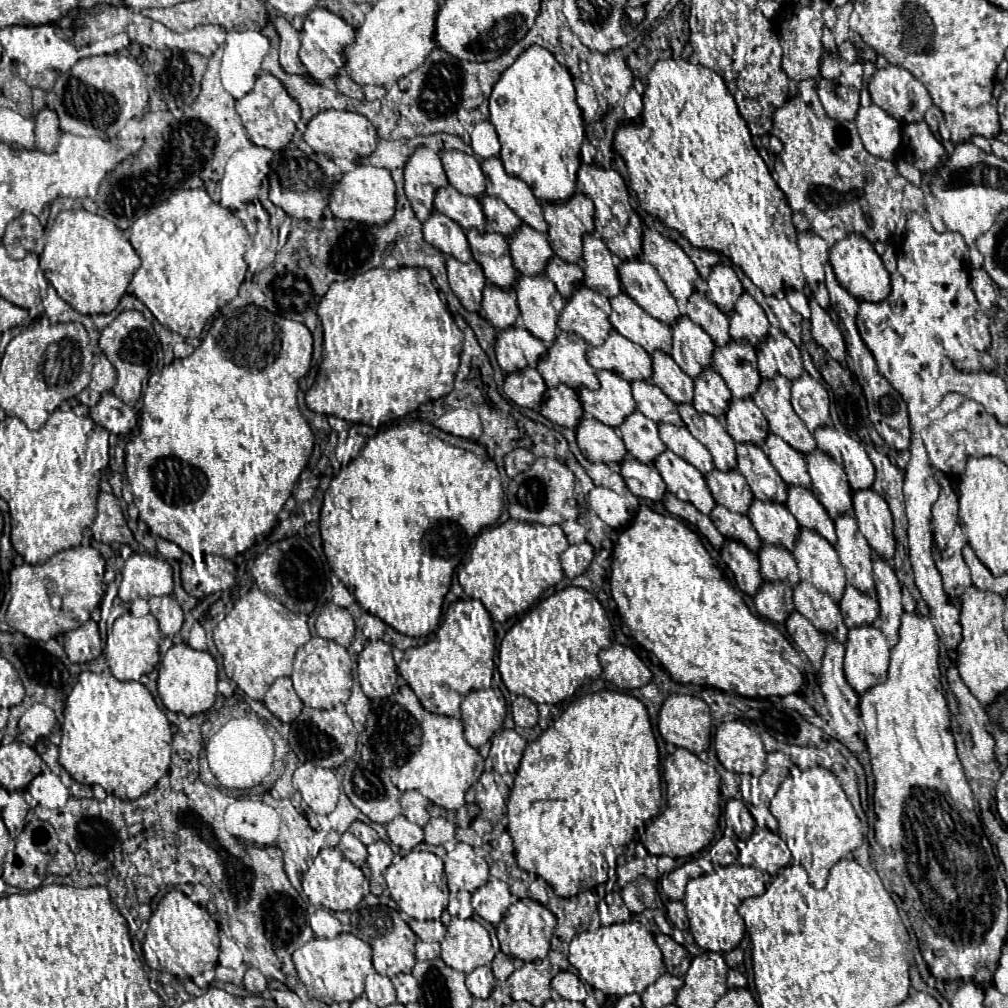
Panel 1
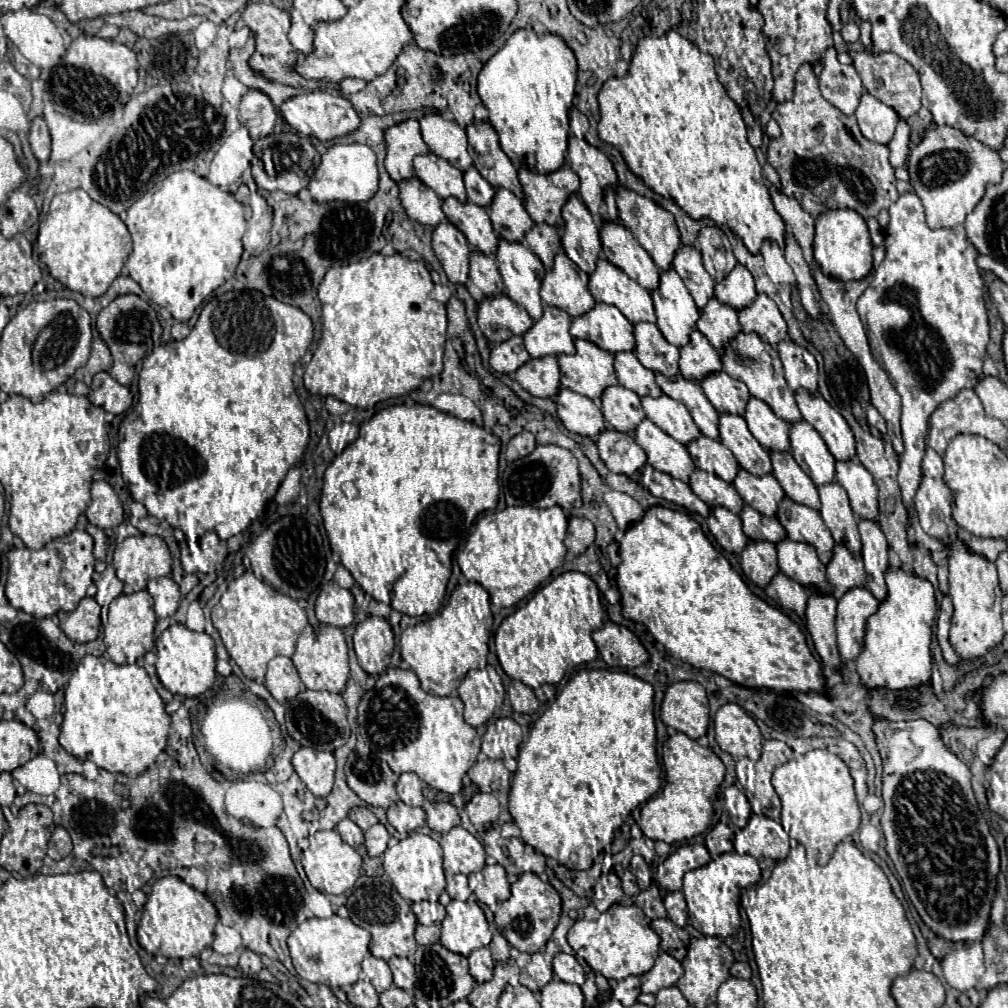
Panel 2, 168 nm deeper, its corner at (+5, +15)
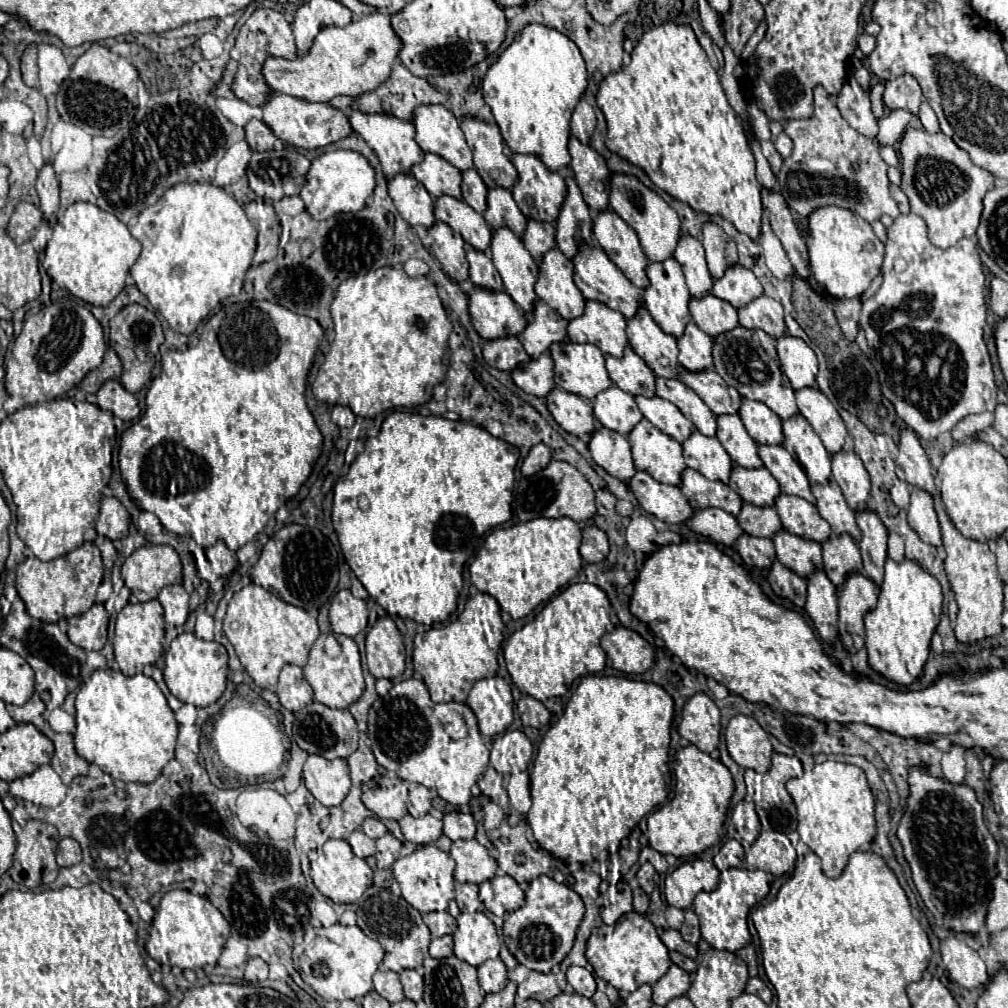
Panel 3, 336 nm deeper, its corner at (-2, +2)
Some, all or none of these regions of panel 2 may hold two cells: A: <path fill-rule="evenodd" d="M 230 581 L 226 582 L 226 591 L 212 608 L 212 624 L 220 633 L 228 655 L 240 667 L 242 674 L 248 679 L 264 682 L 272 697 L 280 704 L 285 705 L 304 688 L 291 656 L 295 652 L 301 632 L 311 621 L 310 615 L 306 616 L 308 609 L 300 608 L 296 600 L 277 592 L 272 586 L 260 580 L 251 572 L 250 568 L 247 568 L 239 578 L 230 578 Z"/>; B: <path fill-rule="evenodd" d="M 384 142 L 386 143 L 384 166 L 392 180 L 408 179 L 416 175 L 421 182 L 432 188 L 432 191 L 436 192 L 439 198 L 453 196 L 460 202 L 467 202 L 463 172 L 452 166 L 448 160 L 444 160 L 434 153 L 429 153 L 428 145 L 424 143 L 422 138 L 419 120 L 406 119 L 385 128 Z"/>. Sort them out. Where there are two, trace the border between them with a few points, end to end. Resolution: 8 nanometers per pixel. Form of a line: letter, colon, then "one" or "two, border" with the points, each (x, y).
A: two, border (290, 657), (277, 655), (266, 666), (264, 681)
B: two, border (429, 153), (418, 154), (413, 159), (412, 167), (414, 174)

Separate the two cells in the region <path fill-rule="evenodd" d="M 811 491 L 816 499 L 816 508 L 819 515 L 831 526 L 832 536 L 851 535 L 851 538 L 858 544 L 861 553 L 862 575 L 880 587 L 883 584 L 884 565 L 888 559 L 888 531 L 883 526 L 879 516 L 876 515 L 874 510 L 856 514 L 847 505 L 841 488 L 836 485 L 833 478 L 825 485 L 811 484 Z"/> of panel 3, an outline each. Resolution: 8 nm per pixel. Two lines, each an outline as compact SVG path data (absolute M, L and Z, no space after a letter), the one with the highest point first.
M835 480L825 485L811 484L811 491L816 499L819 515L831 526L832 536L849 534L857 544L861 542L862 533L856 522L856 512L849 508L845 496Z
M874 510L859 512L856 522L862 533L858 544L863 563L862 575L880 587L888 559L888 531Z

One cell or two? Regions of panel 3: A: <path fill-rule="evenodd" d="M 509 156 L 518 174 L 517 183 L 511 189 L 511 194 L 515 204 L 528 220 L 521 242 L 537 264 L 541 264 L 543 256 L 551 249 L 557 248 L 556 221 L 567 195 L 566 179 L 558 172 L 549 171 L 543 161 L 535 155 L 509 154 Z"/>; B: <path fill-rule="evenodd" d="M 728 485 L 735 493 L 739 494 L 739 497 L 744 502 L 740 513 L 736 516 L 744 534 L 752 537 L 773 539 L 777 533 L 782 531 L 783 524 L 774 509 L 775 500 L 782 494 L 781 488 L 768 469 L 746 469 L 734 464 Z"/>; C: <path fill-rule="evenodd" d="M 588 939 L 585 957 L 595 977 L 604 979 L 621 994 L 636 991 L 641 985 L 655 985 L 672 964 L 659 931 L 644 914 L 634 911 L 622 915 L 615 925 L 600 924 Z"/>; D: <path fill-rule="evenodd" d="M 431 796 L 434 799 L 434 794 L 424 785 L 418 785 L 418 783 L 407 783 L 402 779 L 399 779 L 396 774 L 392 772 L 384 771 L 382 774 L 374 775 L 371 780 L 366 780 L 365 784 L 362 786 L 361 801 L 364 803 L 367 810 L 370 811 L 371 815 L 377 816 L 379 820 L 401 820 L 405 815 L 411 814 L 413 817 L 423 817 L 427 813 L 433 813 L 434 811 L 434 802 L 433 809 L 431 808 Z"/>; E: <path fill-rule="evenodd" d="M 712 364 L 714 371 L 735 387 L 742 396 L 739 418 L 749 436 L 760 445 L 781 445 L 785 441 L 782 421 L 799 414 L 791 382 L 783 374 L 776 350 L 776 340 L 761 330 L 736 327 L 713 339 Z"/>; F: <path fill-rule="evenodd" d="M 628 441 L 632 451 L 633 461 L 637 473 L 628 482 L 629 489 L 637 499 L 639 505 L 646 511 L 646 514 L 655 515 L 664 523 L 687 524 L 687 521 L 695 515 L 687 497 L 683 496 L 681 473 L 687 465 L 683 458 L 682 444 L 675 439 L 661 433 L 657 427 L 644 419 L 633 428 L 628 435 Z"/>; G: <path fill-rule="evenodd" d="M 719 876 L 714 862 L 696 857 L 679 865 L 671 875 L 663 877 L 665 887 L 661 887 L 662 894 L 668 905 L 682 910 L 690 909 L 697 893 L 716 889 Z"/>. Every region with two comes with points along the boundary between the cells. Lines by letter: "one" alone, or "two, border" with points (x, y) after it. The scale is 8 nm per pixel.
A: two, border (528, 220), (539, 220), (555, 224)
B: two, border (744, 502), (749, 502), (756, 506), (773, 507)
C: one
D: two, border (408, 783), (405, 803), (408, 813)
E: two, border (742, 398), (746, 397), (766, 404), (782, 420)
F: two, border (637, 470), (648, 472), (660, 482), (679, 486)
G: one

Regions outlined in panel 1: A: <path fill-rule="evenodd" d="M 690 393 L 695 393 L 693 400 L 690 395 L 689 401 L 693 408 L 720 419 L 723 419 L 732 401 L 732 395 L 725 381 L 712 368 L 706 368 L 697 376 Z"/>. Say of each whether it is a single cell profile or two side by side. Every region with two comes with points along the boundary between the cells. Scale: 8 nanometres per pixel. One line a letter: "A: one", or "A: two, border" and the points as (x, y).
A: one

